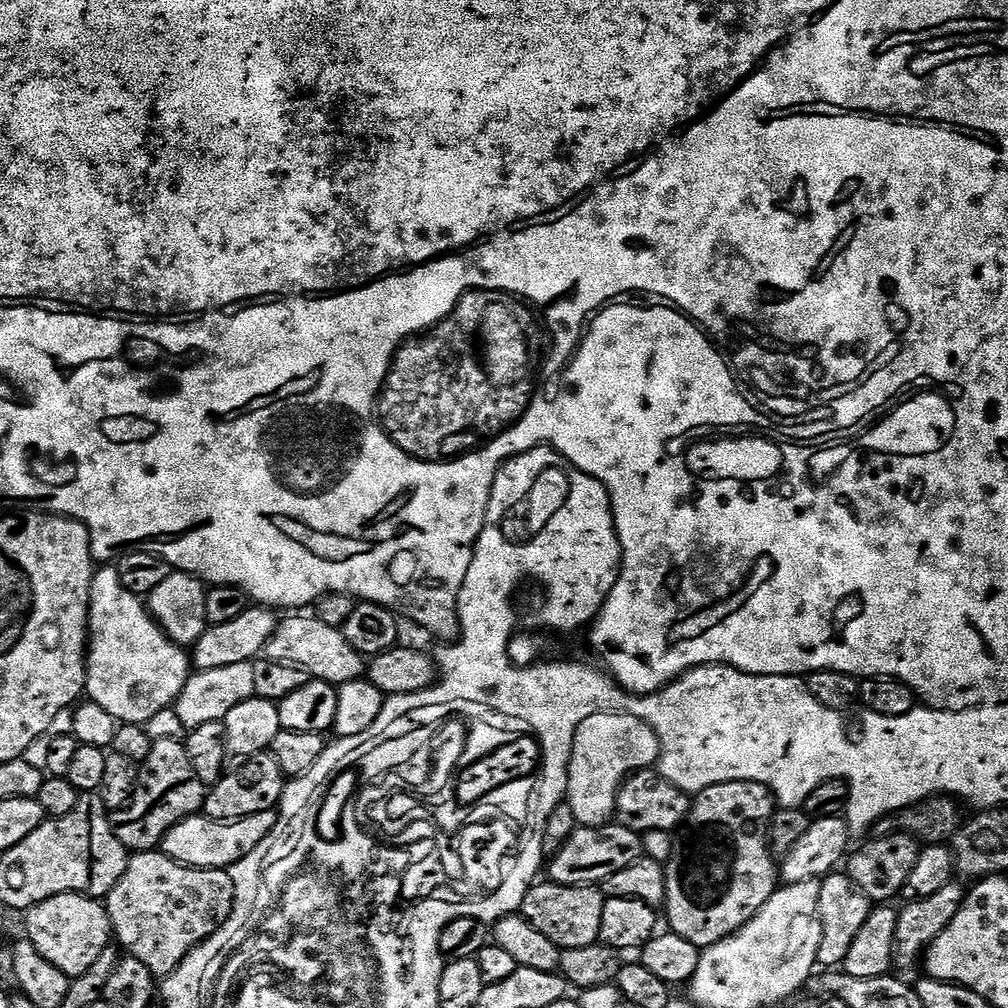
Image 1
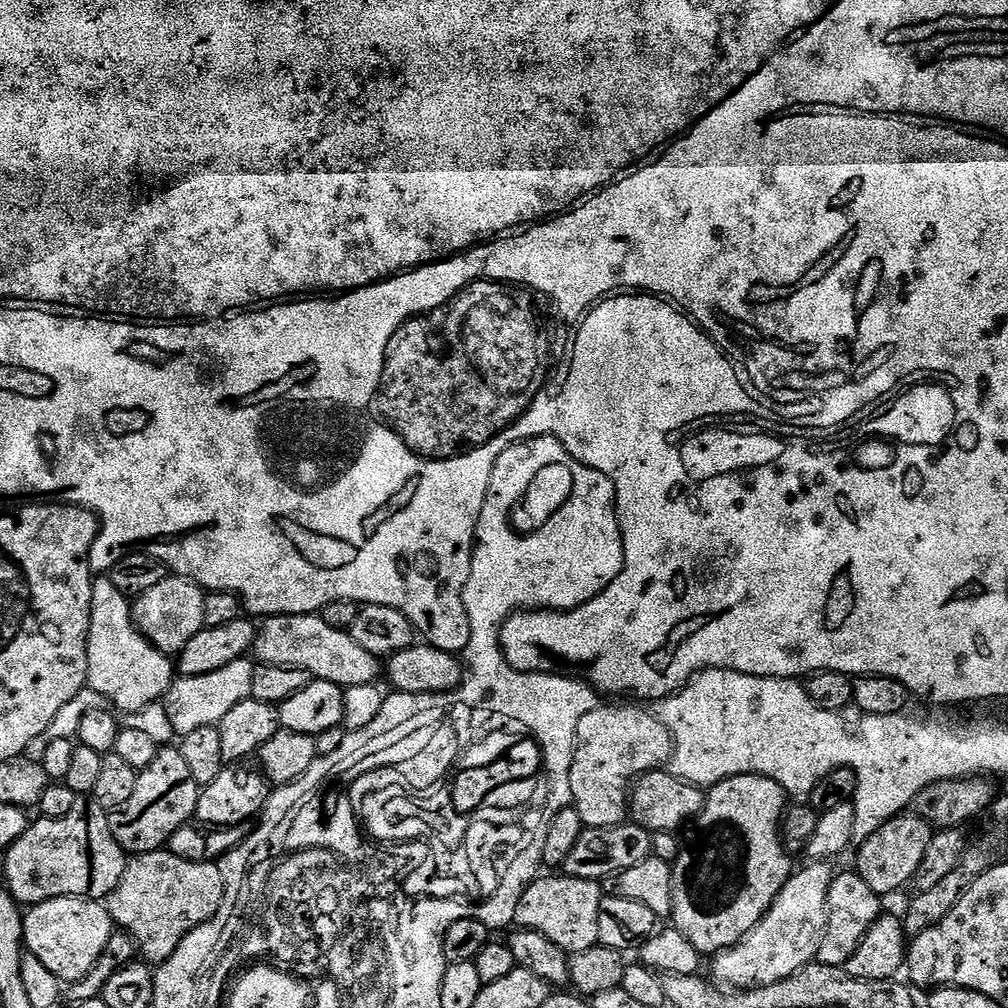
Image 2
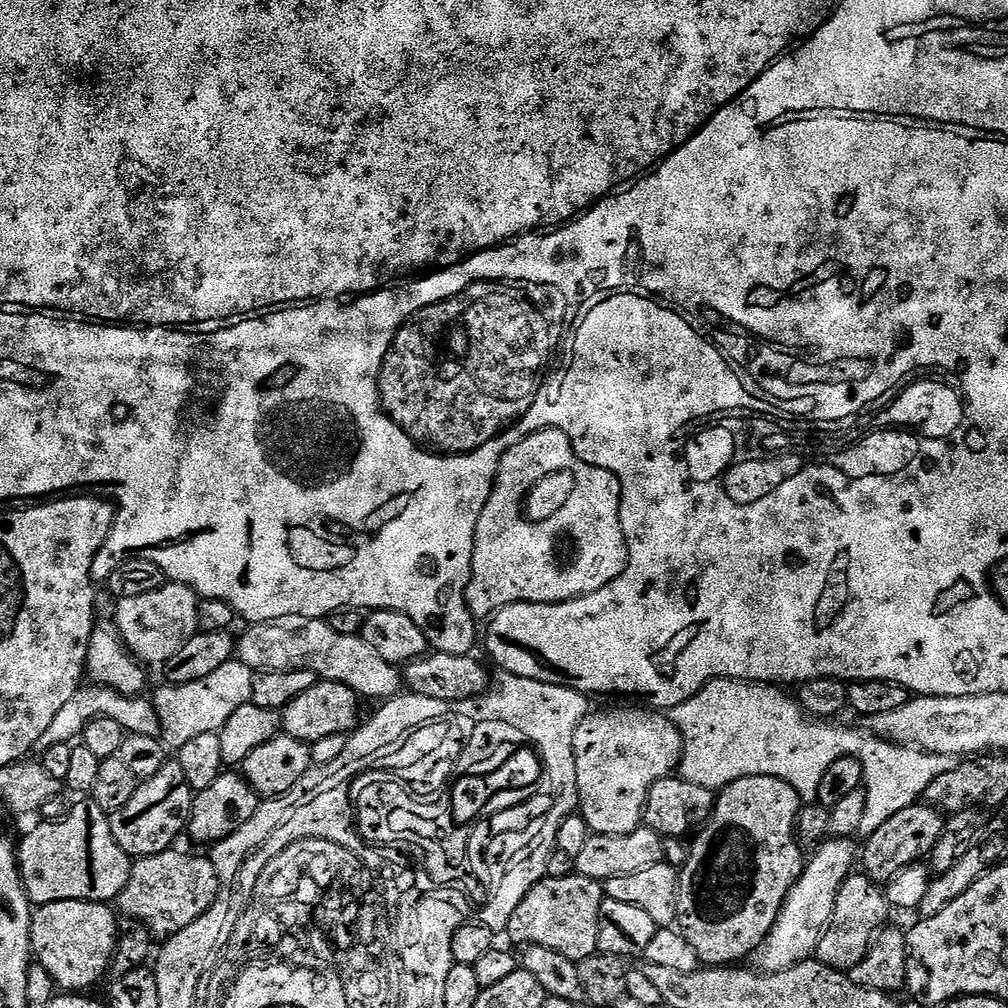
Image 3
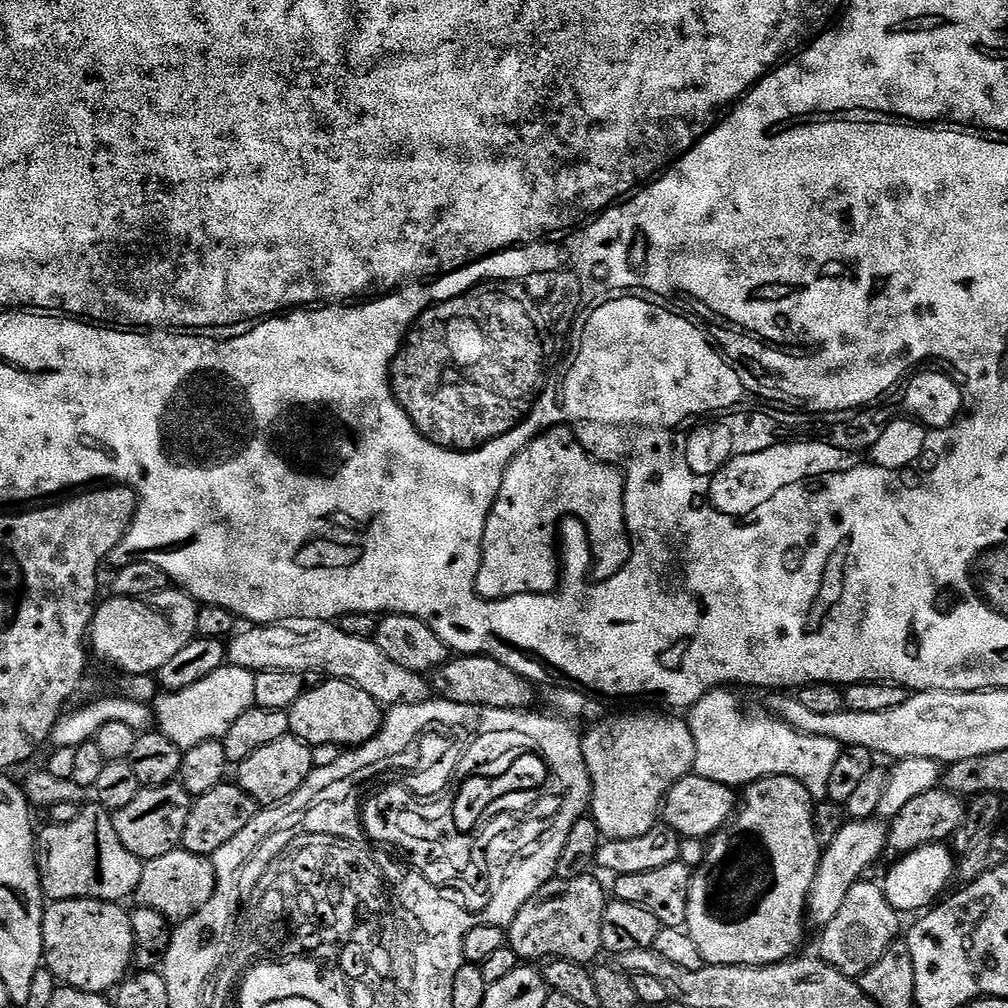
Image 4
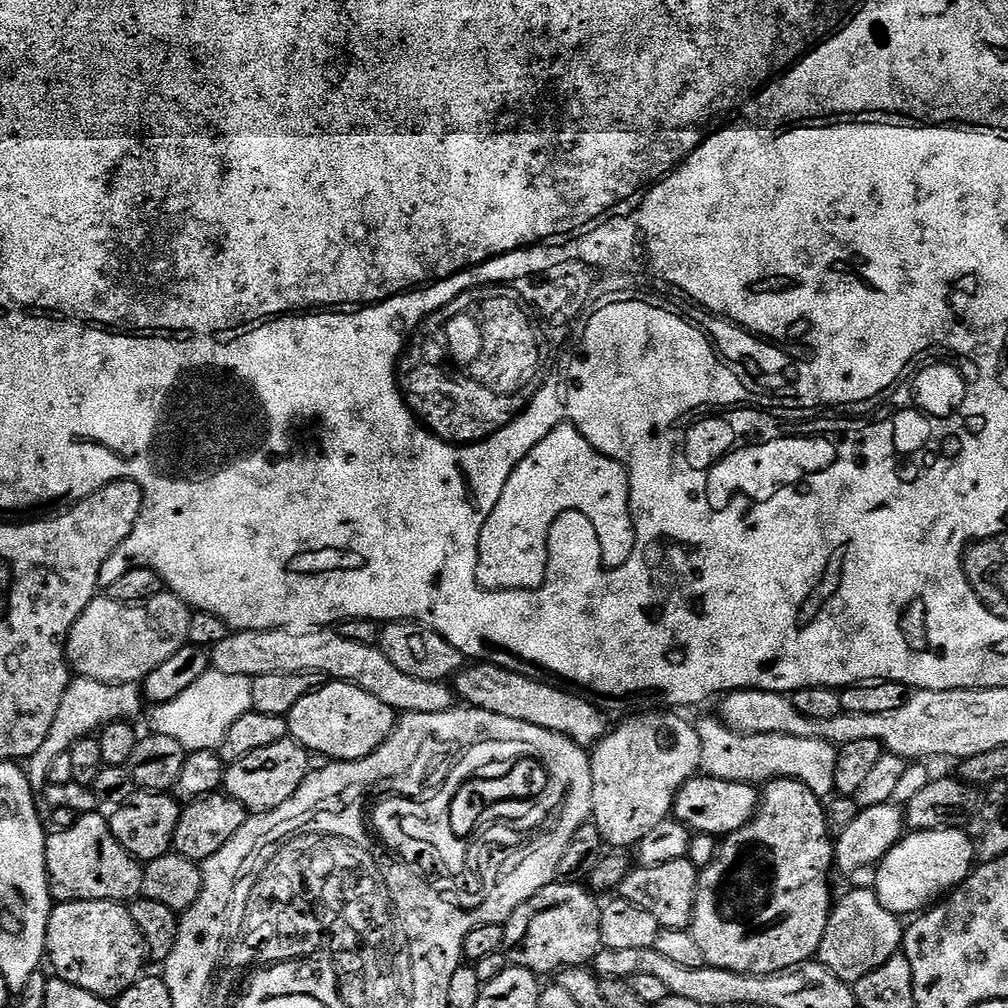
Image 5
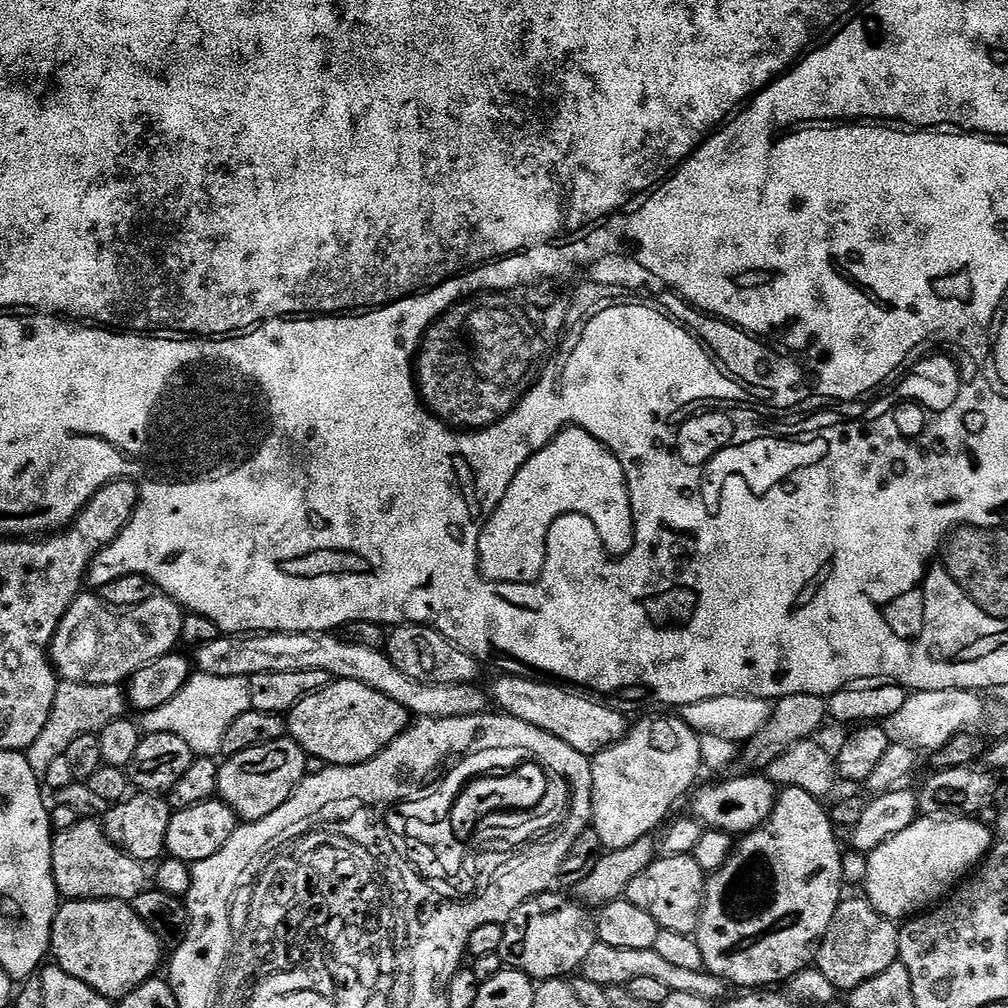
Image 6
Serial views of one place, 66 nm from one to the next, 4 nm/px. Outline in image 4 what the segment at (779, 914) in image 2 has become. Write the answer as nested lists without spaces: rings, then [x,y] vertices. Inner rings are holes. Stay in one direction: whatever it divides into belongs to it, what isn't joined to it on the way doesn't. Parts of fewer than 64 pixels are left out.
[[[876,818],[868,820],[852,820],[845,823],[842,830],[833,840],[827,841],[823,849],[818,872],[812,883],[812,889],[808,895],[808,906],[806,916],[817,926],[823,926],[838,914],[838,909],[842,907],[842,902],[846,902],[846,894],[850,894],[850,886],[854,886],[865,875],[864,872],[880,854],[884,854],[888,840],[887,827]]]

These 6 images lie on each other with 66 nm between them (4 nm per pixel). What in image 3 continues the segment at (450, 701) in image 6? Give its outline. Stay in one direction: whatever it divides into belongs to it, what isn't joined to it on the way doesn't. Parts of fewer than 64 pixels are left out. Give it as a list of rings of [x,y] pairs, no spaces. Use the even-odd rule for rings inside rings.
[[[327,619],[310,620],[301,623],[300,628],[287,628],[289,625],[284,622],[269,622],[266,624],[248,624],[245,632],[236,640],[235,659],[241,660],[246,666],[250,666],[253,673],[257,672],[289,672],[290,670],[306,670],[316,673],[320,680],[333,680],[339,684],[350,686],[357,696],[383,702],[391,700],[402,688],[402,672],[397,665],[386,662],[378,650],[373,650],[361,636],[350,634],[338,634],[328,625]]]

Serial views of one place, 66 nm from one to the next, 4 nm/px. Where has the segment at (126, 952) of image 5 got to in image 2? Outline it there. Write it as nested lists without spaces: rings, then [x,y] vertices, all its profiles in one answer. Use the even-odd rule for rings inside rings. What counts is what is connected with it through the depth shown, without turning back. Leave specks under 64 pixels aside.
[[[67,896],[50,898],[41,904],[33,904],[24,912],[24,947],[50,974],[54,974],[65,985],[71,986],[83,976],[90,974],[93,967],[104,957],[108,943],[112,938],[114,925],[107,903],[90,900],[87,896]]]

